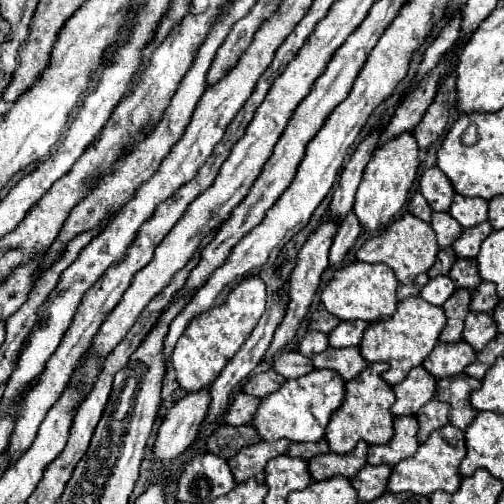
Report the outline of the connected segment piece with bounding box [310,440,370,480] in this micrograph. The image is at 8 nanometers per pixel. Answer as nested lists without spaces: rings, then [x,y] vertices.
[[[358,442],[358,446],[348,452],[348,454],[324,454],[324,456],[314,456],[310,460],[310,474],[314,480],[326,480],[336,474],[342,474],[346,478],[354,478],[364,466],[368,458],[368,442]]]

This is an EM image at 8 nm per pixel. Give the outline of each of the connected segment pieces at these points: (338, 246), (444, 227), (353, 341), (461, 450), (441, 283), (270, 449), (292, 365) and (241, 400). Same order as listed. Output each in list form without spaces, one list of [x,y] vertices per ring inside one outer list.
[[[350,212],[350,216],[346,216],[346,220],[340,224],[340,228],[338,228],[336,236],[334,236],[334,242],[330,246],[330,268],[336,268],[336,266],[342,264],[344,256],[352,248],[358,234],[360,234],[358,218],[354,216],[354,212]]]
[[[434,212],[432,228],[434,228],[436,236],[438,236],[438,246],[440,248],[450,246],[464,230],[462,224],[458,224],[458,220],[454,220],[448,212]]]
[[[364,320],[340,322],[338,328],[334,328],[334,332],[330,332],[330,346],[334,346],[334,348],[358,346],[362,342],[366,328],[368,328],[368,322],[364,322]]]
[[[452,424],[440,428],[438,432],[430,434],[430,440],[420,444],[418,452],[410,460],[402,460],[402,464],[394,466],[394,472],[388,480],[390,492],[414,492],[422,496],[430,496],[436,490],[444,492],[456,492],[460,488],[462,476],[460,476],[460,462],[466,458],[466,442],[464,432],[454,428]]]
[[[436,276],[422,288],[420,296],[430,304],[442,306],[454,294],[454,290],[456,290],[456,284],[448,276]]]
[[[278,440],[278,442],[258,442],[258,444],[242,448],[236,456],[232,456],[228,460],[236,482],[244,482],[244,480],[248,480],[252,476],[258,482],[264,482],[266,464],[272,458],[276,458],[280,454],[286,454],[290,444],[292,444],[290,440]]]
[[[298,350],[296,352],[282,352],[278,356],[278,364],[274,360],[274,370],[278,370],[278,374],[282,374],[284,378],[300,378],[304,374],[310,374],[314,370],[314,364],[310,358],[306,358]]]
[[[238,392],[228,408],[228,414],[224,416],[224,422],[230,426],[242,426],[250,424],[254,420],[254,414],[258,412],[260,398],[254,398],[246,392]]]

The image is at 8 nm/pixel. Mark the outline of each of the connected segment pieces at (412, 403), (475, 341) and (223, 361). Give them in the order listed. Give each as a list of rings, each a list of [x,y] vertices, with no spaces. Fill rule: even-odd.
[[[422,366],[412,368],[410,376],[398,386],[394,386],[396,402],[394,402],[394,416],[414,416],[420,412],[424,404],[428,404],[436,394],[436,378],[426,372]]]
[[[470,312],[466,316],[466,326],[464,326],[464,340],[474,348],[474,350],[484,350],[486,344],[498,334],[496,320],[492,314],[486,312]]]
[[[250,276],[242,280],[226,298],[226,302],[202,316],[194,318],[184,334],[180,336],[174,352],[172,352],[172,368],[176,370],[178,384],[186,392],[198,392],[208,388],[216,378],[218,372],[232,360],[232,356],[240,350],[240,346],[248,340],[252,330],[256,328],[260,316],[264,314],[266,306],[266,286],[258,276]]]

